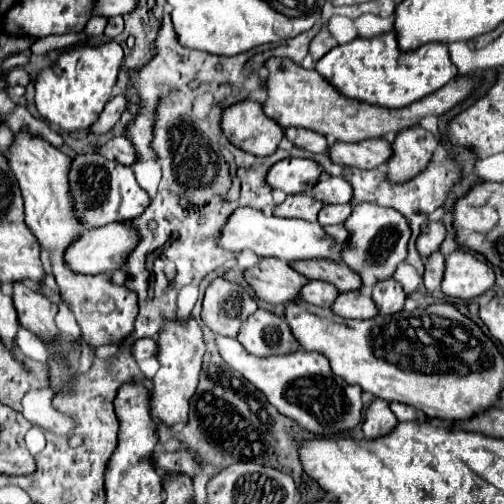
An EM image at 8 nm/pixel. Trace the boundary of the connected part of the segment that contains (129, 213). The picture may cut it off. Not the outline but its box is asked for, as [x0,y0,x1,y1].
[70,155,150,227]

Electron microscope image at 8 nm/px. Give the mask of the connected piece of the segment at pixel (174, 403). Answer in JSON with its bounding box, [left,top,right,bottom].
[152,317,206,427]

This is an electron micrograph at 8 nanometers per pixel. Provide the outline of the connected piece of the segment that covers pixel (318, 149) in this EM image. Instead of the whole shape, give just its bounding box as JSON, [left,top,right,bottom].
[286,127,328,153]

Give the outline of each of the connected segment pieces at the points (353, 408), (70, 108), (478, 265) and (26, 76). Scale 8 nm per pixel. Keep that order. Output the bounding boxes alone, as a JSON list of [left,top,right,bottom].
[[216,335,362,435],[36,41,122,131],[442,249,494,299],[8,67,32,85]]

